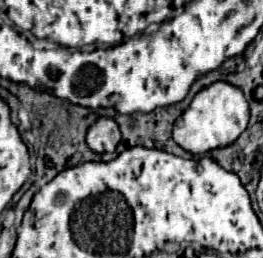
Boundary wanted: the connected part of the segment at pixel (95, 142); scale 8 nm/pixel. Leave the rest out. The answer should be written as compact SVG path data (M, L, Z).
M98 118L96 124L86 134L86 144L96 154L114 152L120 140L122 138L120 138L118 124L112 118Z

